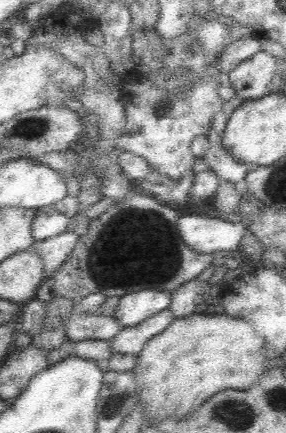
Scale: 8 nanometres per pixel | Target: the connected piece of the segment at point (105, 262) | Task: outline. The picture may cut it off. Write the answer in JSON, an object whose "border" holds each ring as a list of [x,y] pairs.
{"border":[[[131,191],[126,198],[116,201],[114,206],[110,206],[104,214],[90,222],[90,228],[84,236],[79,236],[68,260],[52,276],[43,279],[38,287],[36,298],[44,303],[59,296],[66,298],[74,308],[79,309],[78,304],[86,298],[86,295],[94,294],[94,292],[101,292],[107,297],[121,297],[123,294],[137,290],[168,290],[171,292],[181,284],[196,279],[212,265],[214,257],[211,254],[194,252],[179,235],[176,220],[178,220],[178,214],[166,204],[160,204],[150,195]]]}

